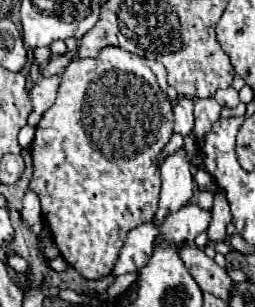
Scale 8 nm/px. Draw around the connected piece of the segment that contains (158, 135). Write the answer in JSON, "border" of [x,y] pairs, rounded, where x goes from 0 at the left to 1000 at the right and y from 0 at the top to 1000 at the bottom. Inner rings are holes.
{"border":[[[408,150],[376,189],[306,189],[267,208],[243,241],[220,332],[173,365],[141,410],[133,463],[118,469],[133,521],[118,612],[157,638],[165,697],[243,840],[314,899],[345,912],[424,899],[463,847],[494,762],[604,710],[627,619],[627,560],[604,541],[604,515],[682,436],[675,410],[675,332],[573,215],[573,189],[463,150]]]}

